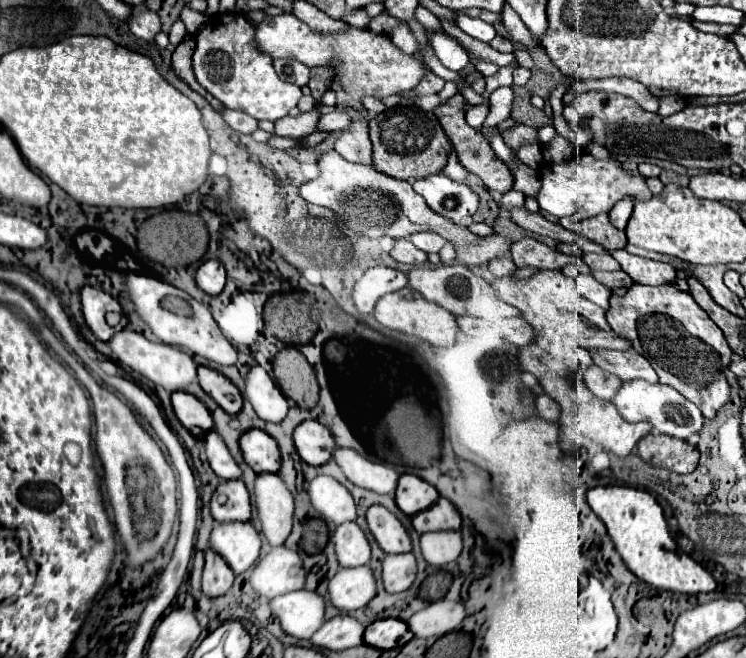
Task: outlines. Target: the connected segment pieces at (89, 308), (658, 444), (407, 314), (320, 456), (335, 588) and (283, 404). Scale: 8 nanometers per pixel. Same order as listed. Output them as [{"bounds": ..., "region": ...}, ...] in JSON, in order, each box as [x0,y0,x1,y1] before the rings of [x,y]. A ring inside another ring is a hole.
[{"bounds":[80,285,126,341],"region":[[[84,285],[80,289],[80,299],[82,299],[84,321],[98,339],[108,341],[112,337],[112,333],[116,333],[118,329],[124,329],[124,325],[126,325],[124,311],[118,305],[118,301],[112,299],[108,293],[104,293],[102,289]],[[108,313],[116,313],[118,317],[122,317],[122,319],[118,319],[118,325],[108,323],[108,319],[106,319]]]},{"bounds":[638,433,700,473],"region":[[[652,433],[638,441],[638,455],[654,467],[676,473],[692,473],[700,459],[700,451],[688,441]]]},{"bounds":[374,287,458,347],"region":[[[408,287],[380,297],[374,307],[374,317],[384,327],[406,333],[406,335],[414,335],[418,339],[428,341],[434,347],[450,347],[454,343],[454,337],[458,331],[458,325],[456,325],[452,313],[448,313],[446,309],[440,309],[440,305],[436,305],[436,303],[424,301],[424,297],[420,297],[420,293],[416,293]]]},{"bounds":[294,421,334,465],"region":[[[302,421],[294,429],[294,445],[296,445],[298,455],[308,465],[322,465],[330,461],[334,439],[328,433],[328,429],[320,425],[318,421]]]},{"bounds":[328,565,376,611],"region":[[[366,565],[340,567],[328,581],[328,595],[334,607],[340,611],[362,609],[376,593],[376,581]]]},{"bounds":[244,365,288,423],"region":[[[252,365],[248,369],[244,381],[244,397],[252,403],[260,419],[278,423],[286,417],[288,401],[278,389],[278,385],[272,381],[272,377],[264,373],[266,371],[260,365]]]}]

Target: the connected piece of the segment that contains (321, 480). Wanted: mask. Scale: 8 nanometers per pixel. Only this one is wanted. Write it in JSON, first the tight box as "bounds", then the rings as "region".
{"bounds":[308,475,356,525],"region":[[[316,475],[308,485],[308,495],[312,507],[334,525],[344,521],[354,521],[356,505],[352,495],[344,485],[328,475]]]}

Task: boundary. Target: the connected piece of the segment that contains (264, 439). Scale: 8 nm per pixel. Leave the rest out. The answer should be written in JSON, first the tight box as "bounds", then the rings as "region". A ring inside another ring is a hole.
{"bounds":[240,429,280,473],"region":[[[248,429],[240,435],[240,451],[244,461],[256,473],[276,473],[280,467],[280,451],[276,441],[262,429]]]}

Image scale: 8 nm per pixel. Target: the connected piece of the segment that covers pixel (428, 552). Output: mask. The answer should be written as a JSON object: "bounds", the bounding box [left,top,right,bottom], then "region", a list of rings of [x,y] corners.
{"bounds":[420,531,462,569],"region":[[[432,531],[420,535],[420,549],[424,559],[442,569],[446,563],[454,561],[462,551],[460,531]]]}

